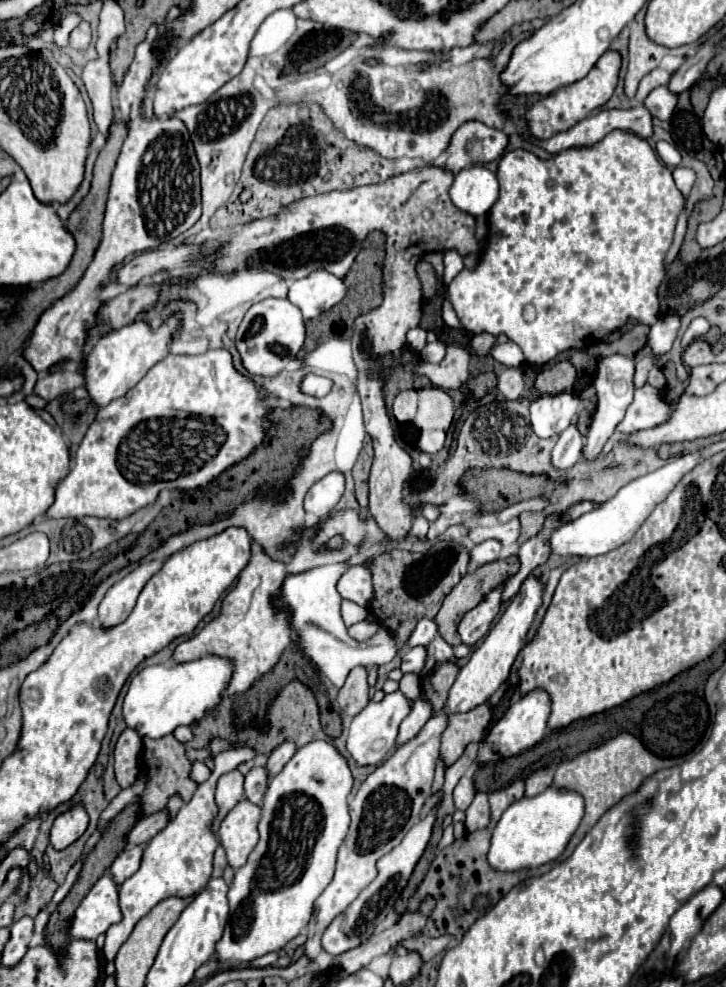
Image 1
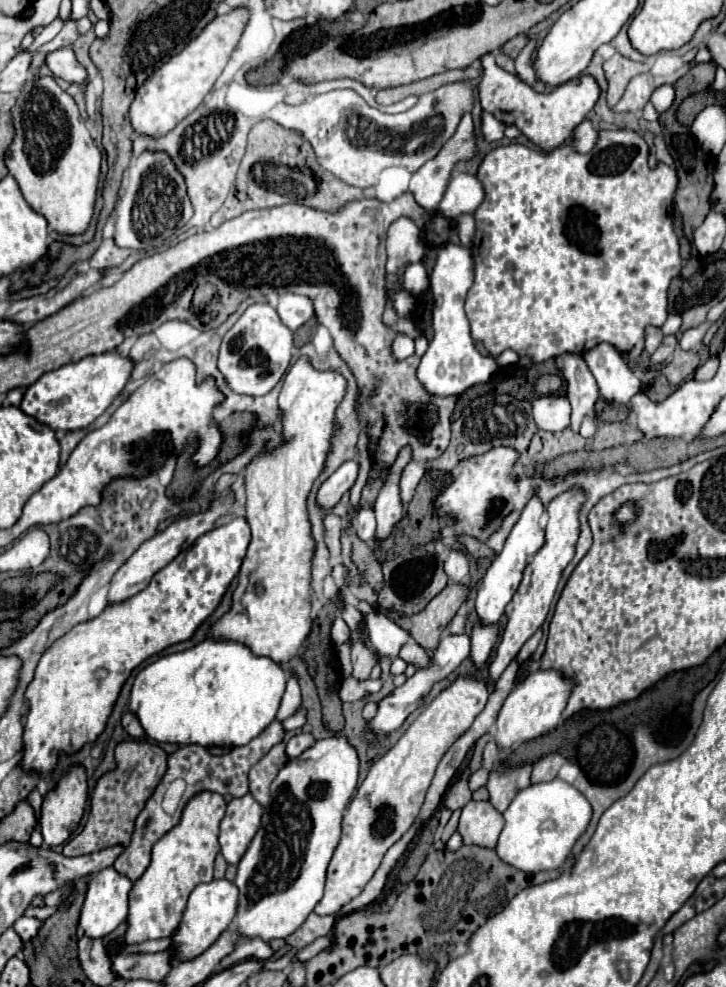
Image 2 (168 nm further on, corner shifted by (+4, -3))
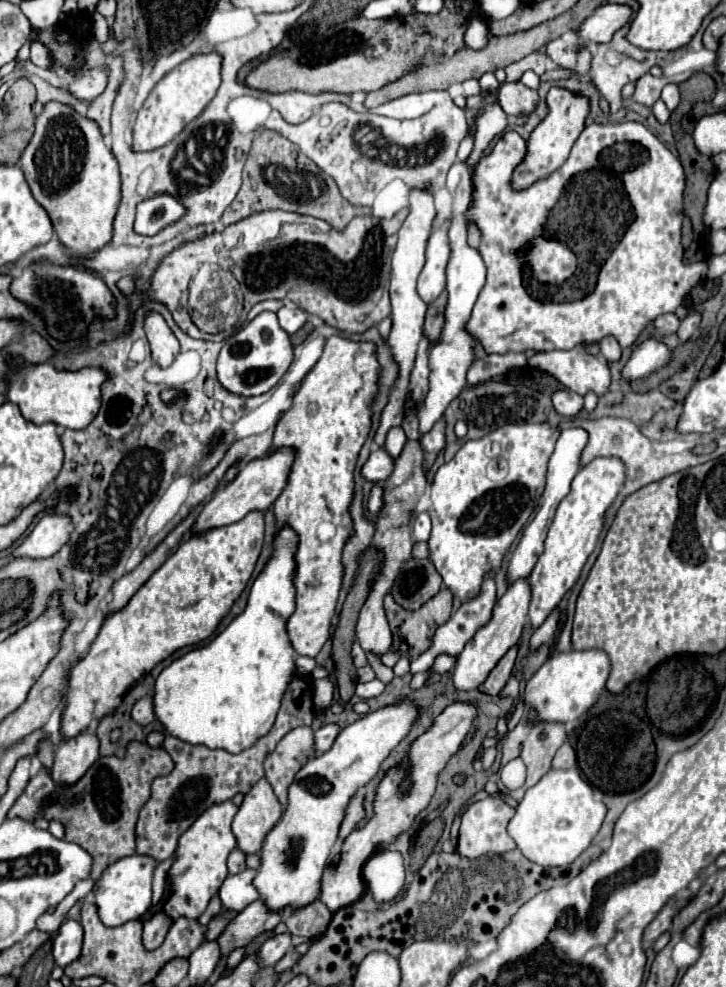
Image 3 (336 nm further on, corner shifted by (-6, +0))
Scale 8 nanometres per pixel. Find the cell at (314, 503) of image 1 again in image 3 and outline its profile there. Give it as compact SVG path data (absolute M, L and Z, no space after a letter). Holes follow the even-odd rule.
M374 449L362 467L362 477L378 483L378 481L384 481L390 477L392 467L394 467L392 457L384 449Z

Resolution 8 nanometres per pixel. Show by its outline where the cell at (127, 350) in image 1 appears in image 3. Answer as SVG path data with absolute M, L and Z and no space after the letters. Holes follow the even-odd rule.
M18 359L20 367L16 369L16 373L10 377L10 387L8 387L8 401L16 403L24 415L26 421L32 421L36 425L42 423L56 423L68 429L84 429L88 427L94 417L98 415L100 407L102 407L102 385L108 381L108 373L102 367L84 367L78 371L58 371L54 369L52 363L42 363L42 365L26 365L22 359Z

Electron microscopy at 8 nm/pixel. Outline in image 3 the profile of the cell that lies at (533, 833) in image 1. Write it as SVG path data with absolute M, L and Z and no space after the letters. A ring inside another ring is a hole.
M550 769L534 787L526 791L524 799L516 809L516 815L508 825L508 833L516 841L516 847L522 851L522 855L532 863L538 863L542 867L562 867L570 865L592 843L592 839L602 827L604 817L606 817L604 803L594 797L592 787L582 779L578 769L566 769L566 771Z

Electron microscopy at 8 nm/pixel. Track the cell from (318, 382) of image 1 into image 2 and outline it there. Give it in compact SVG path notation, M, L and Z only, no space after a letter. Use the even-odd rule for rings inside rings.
M300 356L296 364L286 372L278 408L282 414L282 444L264 450L252 458L246 466L246 520L252 530L252 542L248 546L248 554L240 568L240 582L232 596L232 608L224 614L214 626L214 638L222 640L236 640L246 644L256 656L268 656L278 664L288 662L298 654L302 644L306 642L312 630L312 558L314 558L314 538L308 520L308 506L306 498L312 490L314 480L322 474L326 456L330 452L330 442L340 430L336 422L336 408L340 406L346 394L346 378L336 370L316 370L310 364L308 356Z

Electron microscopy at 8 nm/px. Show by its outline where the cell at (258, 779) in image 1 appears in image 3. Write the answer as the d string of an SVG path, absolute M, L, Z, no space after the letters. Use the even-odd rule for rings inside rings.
M310 727L292 729L276 749L266 757L264 771L266 779L272 785L278 801L286 807L286 789L292 783L296 771L314 757L314 731Z

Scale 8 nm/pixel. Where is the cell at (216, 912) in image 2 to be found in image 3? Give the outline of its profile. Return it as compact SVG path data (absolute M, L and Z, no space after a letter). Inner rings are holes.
M244 869L242 873L228 875L224 879L224 883L218 889L218 897L222 901L222 913L226 911L240 913L244 907L248 907L260 897L258 891L252 887L254 875L256 875L254 869Z

